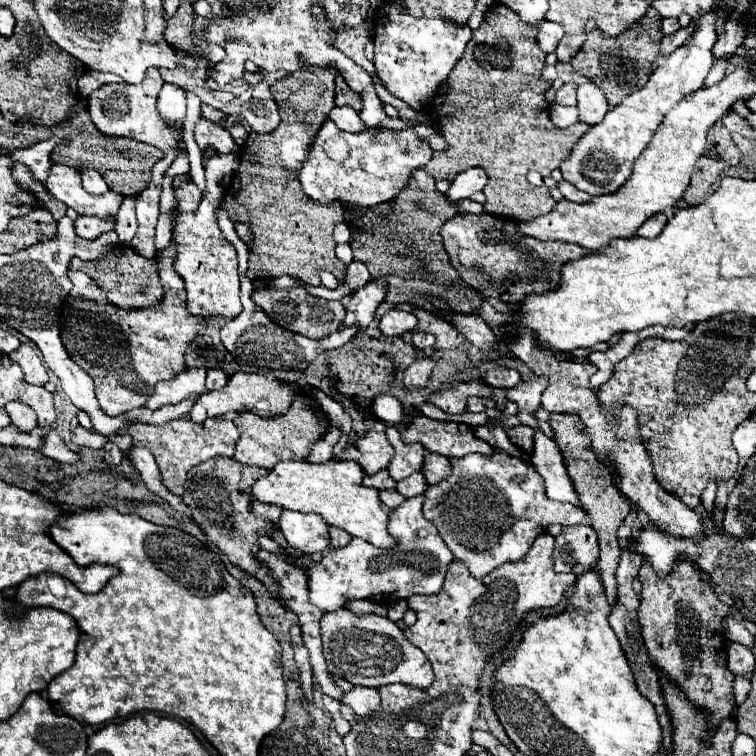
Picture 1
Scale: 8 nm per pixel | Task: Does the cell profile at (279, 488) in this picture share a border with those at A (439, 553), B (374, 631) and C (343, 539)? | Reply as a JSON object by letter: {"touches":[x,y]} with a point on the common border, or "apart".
{"A":{"touches":[387,531]},"B":"apart","C":{"touches":[343,530]}}

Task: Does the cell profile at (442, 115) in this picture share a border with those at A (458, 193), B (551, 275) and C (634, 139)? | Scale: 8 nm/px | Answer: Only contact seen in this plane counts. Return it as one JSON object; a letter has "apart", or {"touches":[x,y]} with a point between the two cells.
{"A":{"touches":[473,167]},"B":{"touches":[501,216]},"C":{"touches":[573,147]}}

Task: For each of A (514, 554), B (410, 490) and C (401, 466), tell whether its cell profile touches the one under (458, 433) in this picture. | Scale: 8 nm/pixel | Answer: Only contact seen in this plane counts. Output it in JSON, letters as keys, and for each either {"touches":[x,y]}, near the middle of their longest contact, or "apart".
{"A":{"touches":[474,453]},"B":"apart","C":{"touches":[413,443]}}

